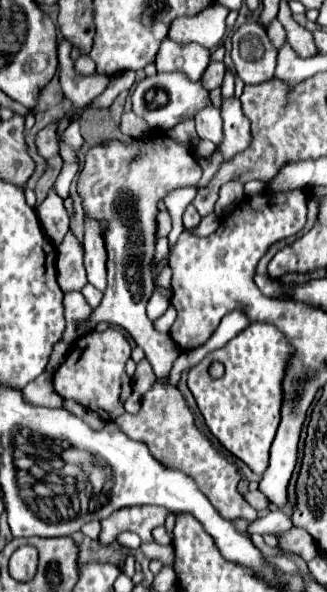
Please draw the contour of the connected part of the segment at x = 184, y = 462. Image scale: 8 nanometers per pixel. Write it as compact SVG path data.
M160 382L154 384L150 392L142 398L142 410L134 414L122 414L116 424L124 430L126 436L132 440L144 442L154 458L158 458L168 468L182 470L190 478L196 480L198 488L206 494L206 498L212 502L212 506L218 510L218 514L226 520L248 520L254 522L258 518L256 510L246 504L242 494L236 490L240 482L240 474L236 465L229 461L225 455L212 446L210 440L194 426L194 418L185 403L182 394L176 388L162 386Z

